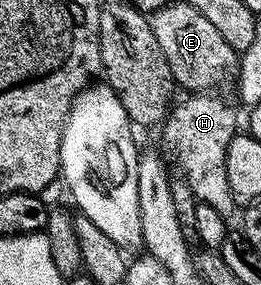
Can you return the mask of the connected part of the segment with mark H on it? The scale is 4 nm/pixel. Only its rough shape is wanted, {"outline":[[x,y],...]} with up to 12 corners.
{"outline":[[218,93],[171,106],[162,143],[198,203],[236,210],[226,153],[239,130]]}

